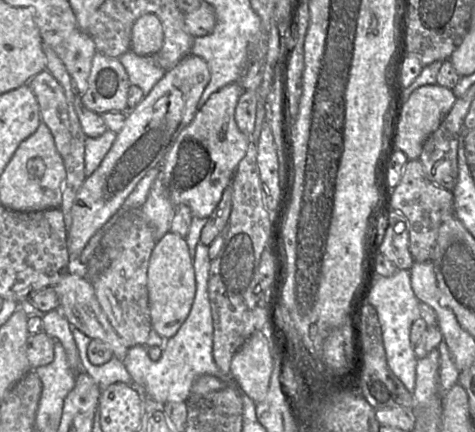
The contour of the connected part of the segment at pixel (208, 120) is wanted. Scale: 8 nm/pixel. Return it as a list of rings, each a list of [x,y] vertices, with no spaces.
[[[233,82],[211,94],[191,123],[179,133],[159,165],[171,203],[174,207],[187,205],[193,217],[210,217],[250,144],[250,136],[241,132],[235,121],[235,109],[242,92],[242,86]]]

